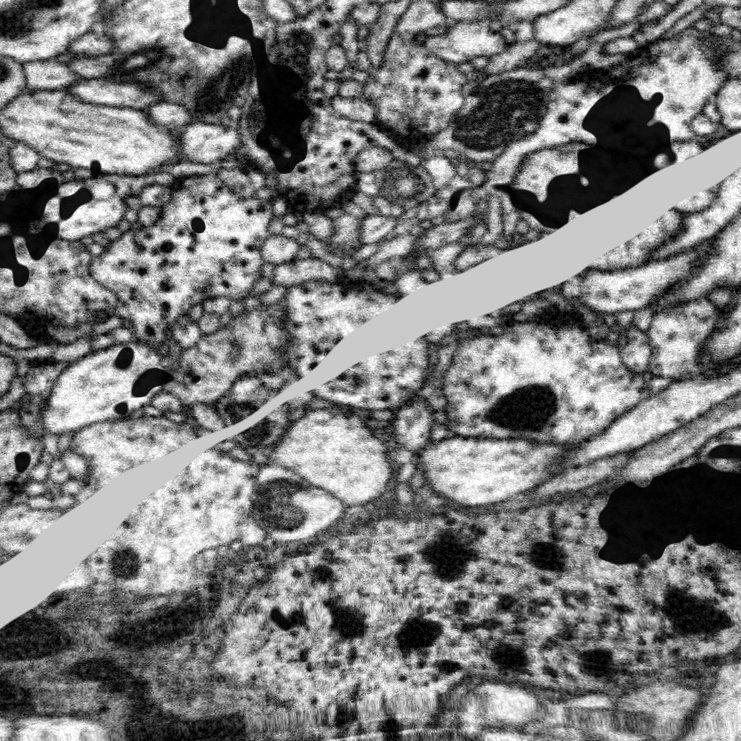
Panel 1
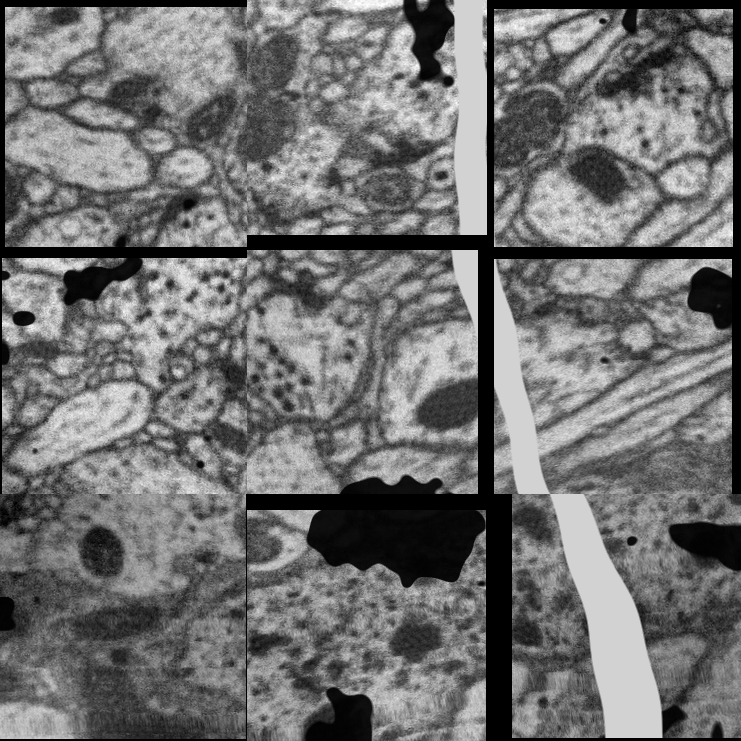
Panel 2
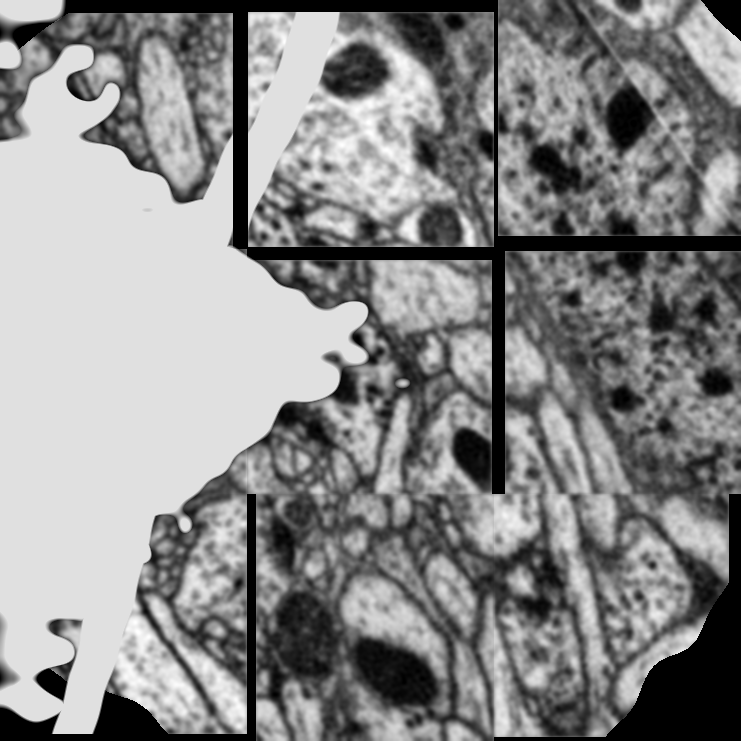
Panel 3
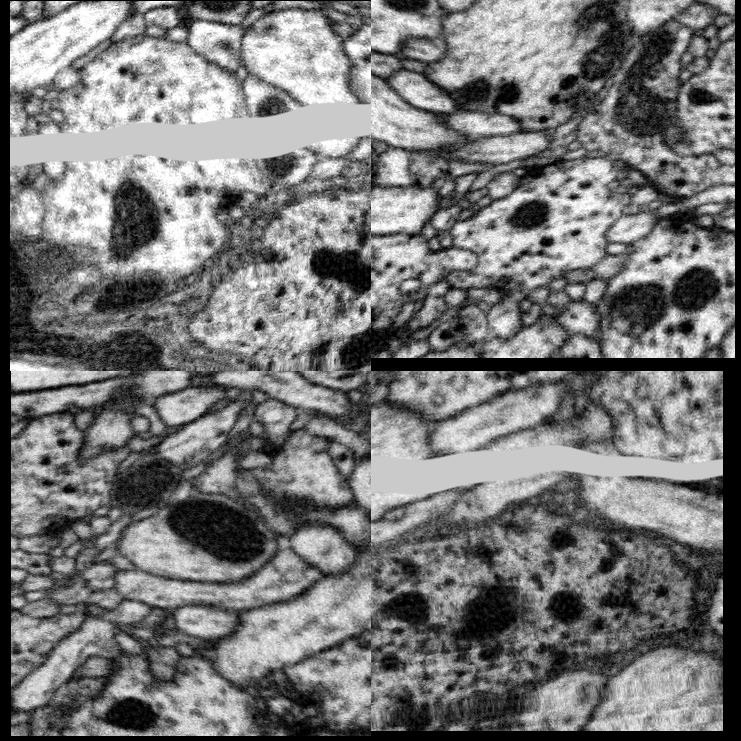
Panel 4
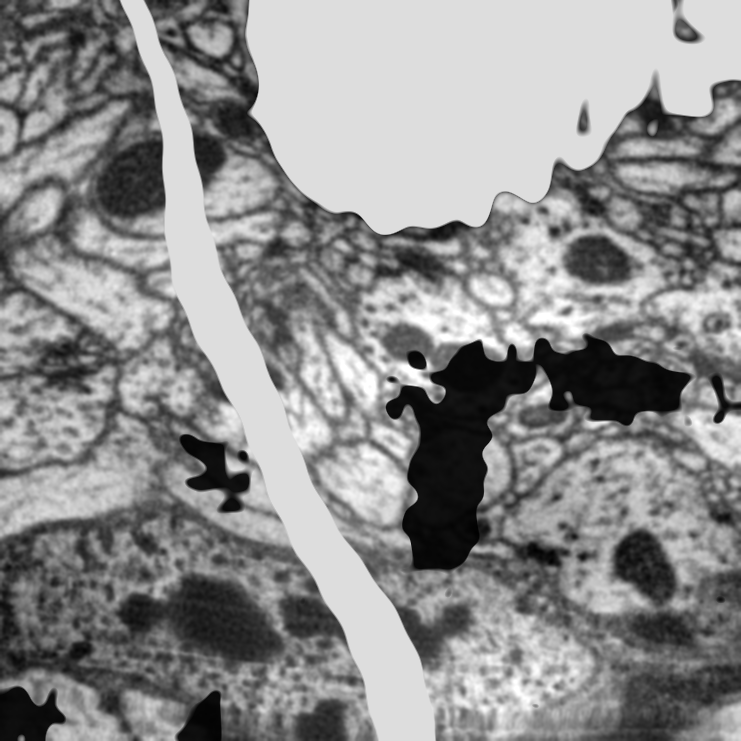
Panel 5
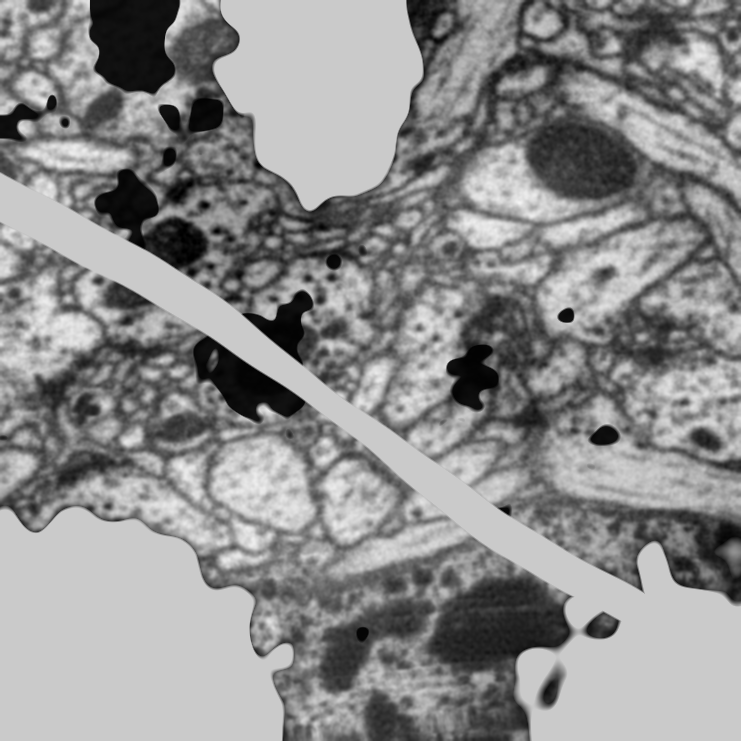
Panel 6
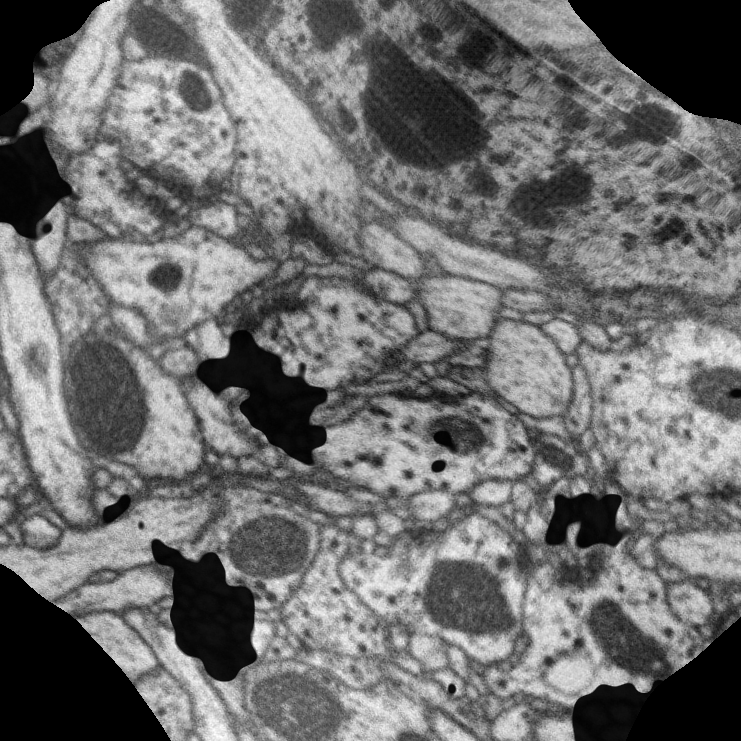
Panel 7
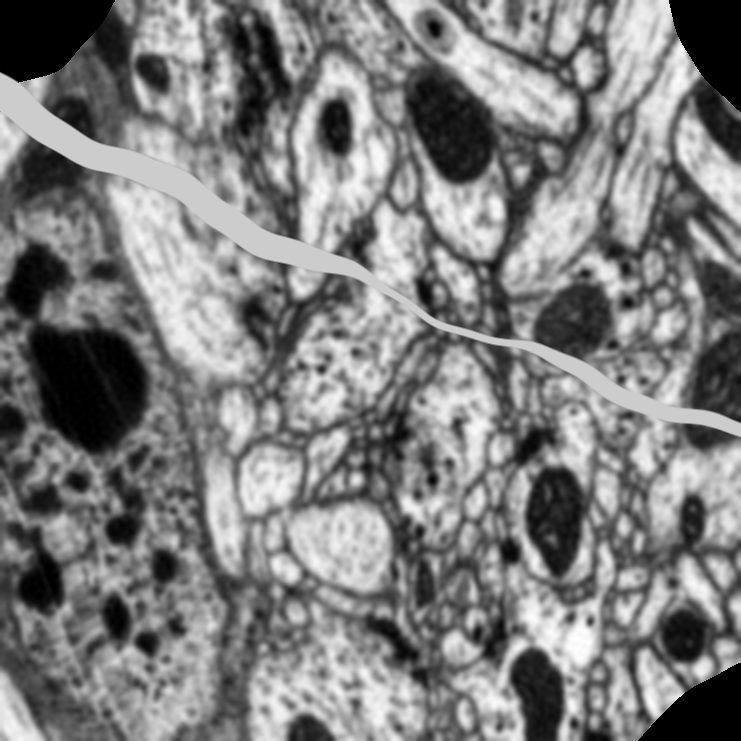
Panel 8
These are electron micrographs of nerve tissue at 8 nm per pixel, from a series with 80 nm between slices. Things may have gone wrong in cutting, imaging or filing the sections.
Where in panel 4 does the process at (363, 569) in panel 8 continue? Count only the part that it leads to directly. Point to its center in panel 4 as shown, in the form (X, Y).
(300, 53)

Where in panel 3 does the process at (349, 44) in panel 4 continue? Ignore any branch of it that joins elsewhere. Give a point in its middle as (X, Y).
(430, 357)

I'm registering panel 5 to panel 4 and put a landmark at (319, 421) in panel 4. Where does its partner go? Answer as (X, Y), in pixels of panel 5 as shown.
(51, 49)

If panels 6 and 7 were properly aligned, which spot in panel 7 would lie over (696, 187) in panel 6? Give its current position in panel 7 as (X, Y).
(41, 279)

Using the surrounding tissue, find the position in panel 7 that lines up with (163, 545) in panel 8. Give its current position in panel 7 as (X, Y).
(572, 226)

